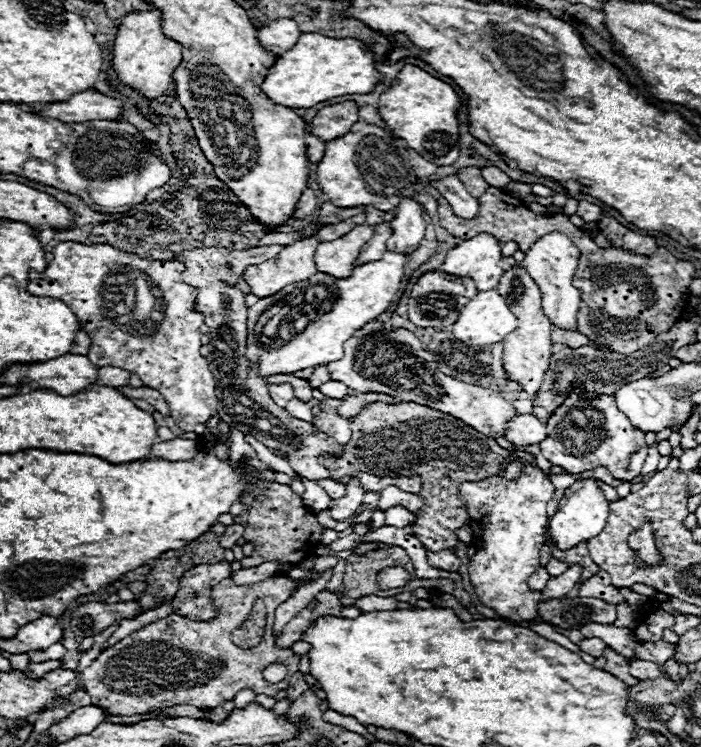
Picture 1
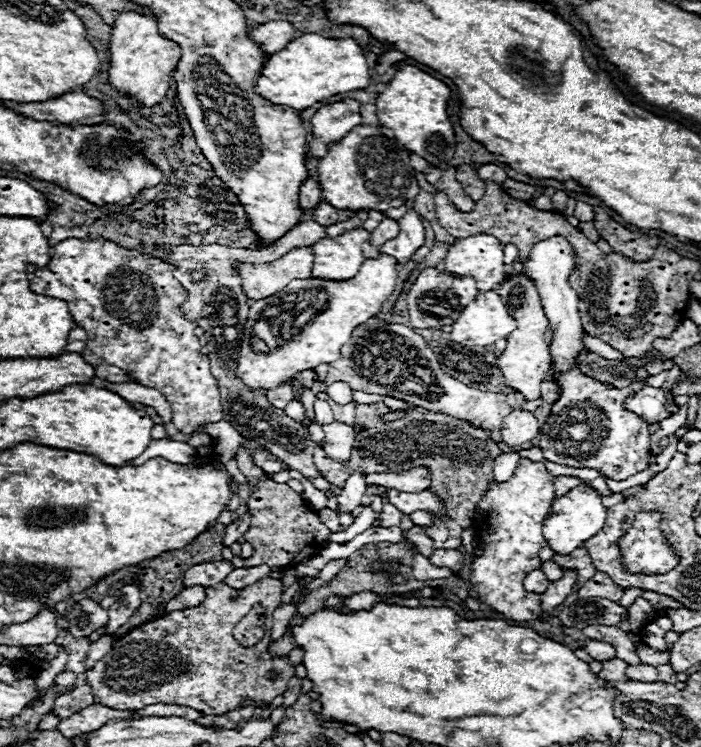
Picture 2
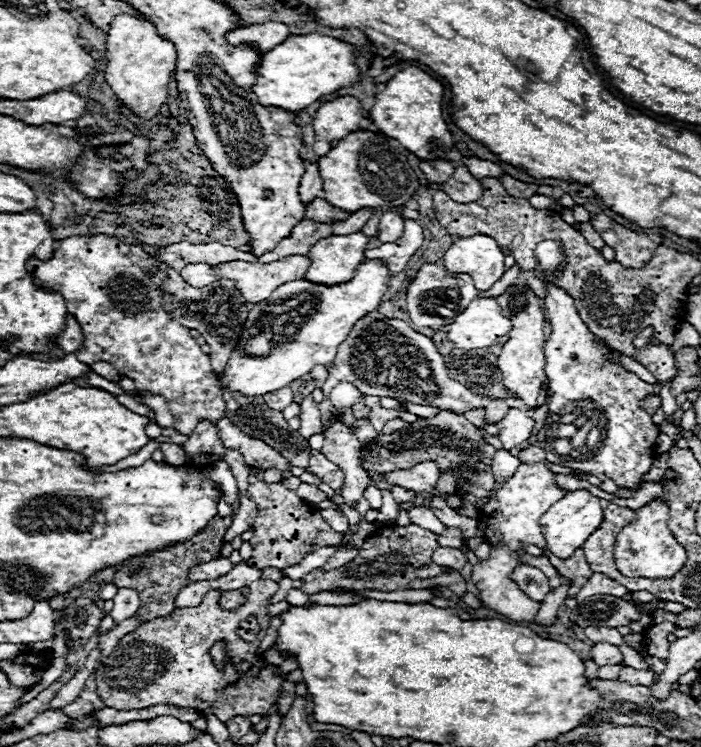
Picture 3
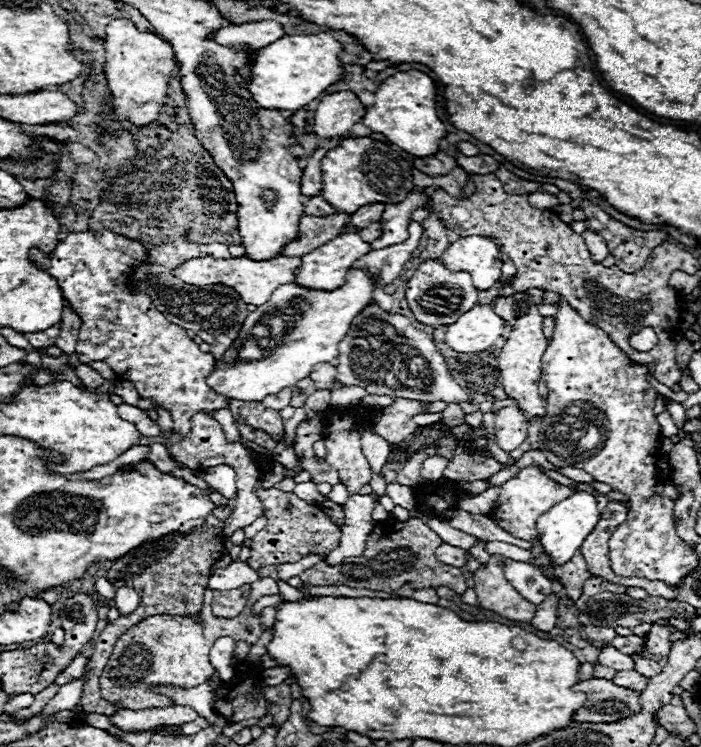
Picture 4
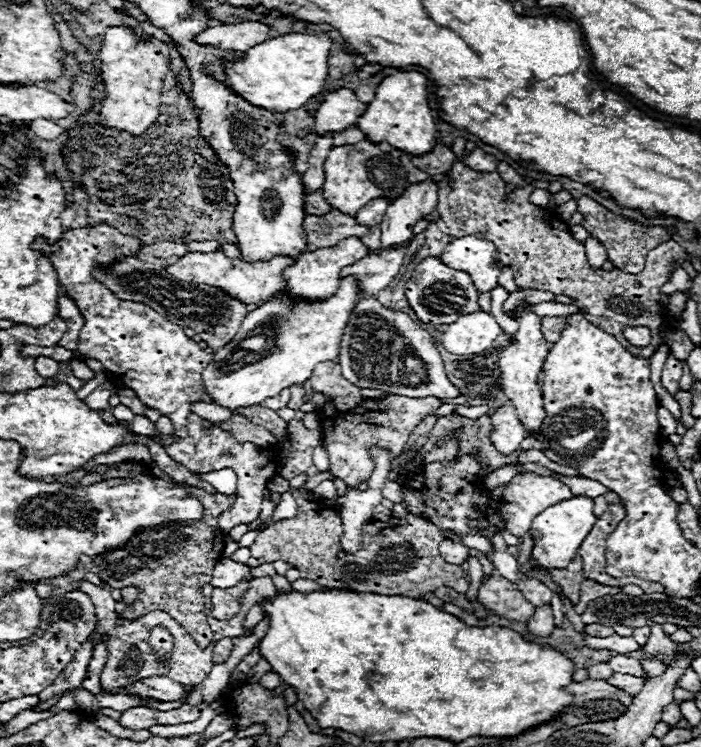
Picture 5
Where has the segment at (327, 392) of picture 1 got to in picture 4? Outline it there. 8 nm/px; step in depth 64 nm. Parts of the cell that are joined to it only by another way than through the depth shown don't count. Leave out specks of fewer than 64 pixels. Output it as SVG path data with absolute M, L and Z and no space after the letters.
M346 386L346 388L340 388L340 390L334 390L334 392L332 392L330 404L332 404L332 406L350 406L350 404L362 400L364 396L368 396L368 392L366 392L364 388Z

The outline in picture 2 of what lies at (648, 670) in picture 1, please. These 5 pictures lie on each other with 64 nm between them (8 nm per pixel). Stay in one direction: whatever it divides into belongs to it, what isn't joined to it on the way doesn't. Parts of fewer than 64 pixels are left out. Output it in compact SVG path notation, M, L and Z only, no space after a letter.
M650 664L628 666L626 676L628 676L628 680L634 680L634 682L658 682L658 670Z

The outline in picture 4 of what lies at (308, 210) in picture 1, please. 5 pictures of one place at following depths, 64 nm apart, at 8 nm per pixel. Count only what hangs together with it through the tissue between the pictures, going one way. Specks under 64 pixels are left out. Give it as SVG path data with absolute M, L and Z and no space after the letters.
M316 148L314 154L308 158L308 166L304 168L304 174L302 174L302 194L316 196L322 190L322 170L320 170L320 162L322 162L322 158L326 154L328 154L328 150Z

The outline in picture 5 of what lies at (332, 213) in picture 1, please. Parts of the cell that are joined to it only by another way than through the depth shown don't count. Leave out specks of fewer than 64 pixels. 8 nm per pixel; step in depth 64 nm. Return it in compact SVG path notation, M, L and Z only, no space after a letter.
M320 190L318 192L306 192L304 194L304 212L306 214L326 214L330 210L330 204L322 198Z

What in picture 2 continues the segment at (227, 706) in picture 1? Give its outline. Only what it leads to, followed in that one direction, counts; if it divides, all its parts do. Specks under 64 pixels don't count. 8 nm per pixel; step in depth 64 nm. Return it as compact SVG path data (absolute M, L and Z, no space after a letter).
M247 706L240 710L231 710L226 713L226 716L206 716L202 714L198 718L198 722L202 726L212 726L212 724L218 724L222 728L233 729L235 727L242 728L245 722L254 714L255 707Z

